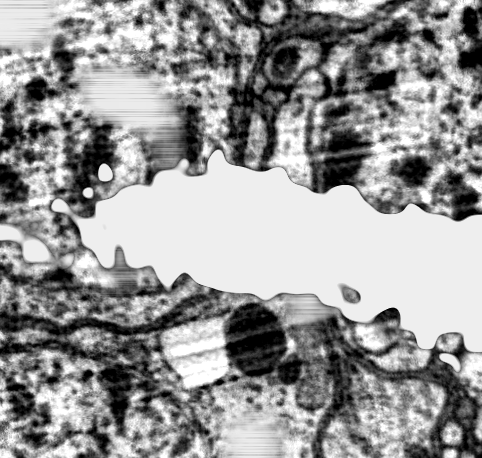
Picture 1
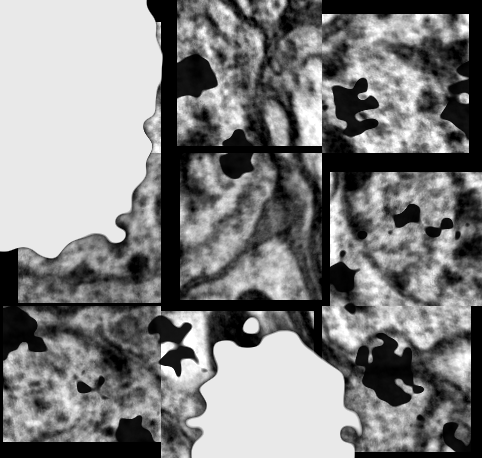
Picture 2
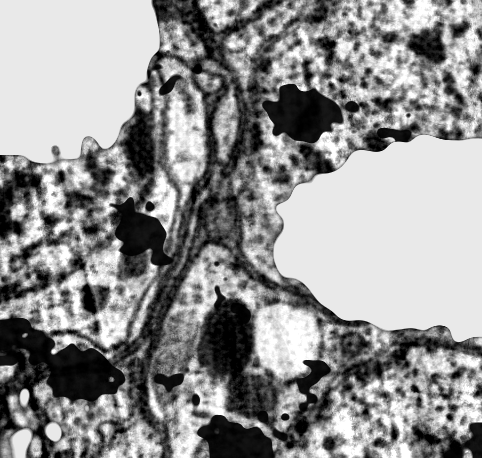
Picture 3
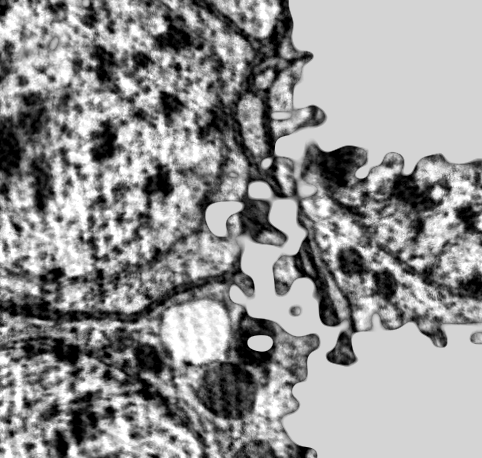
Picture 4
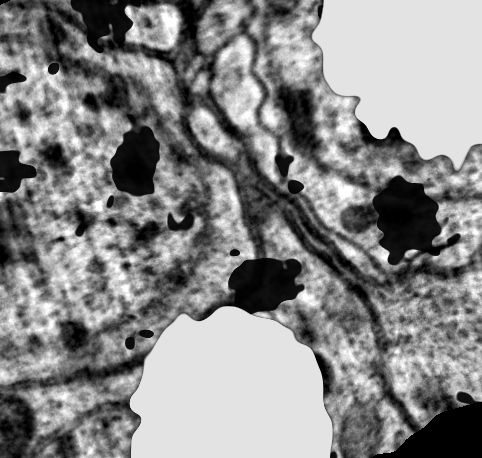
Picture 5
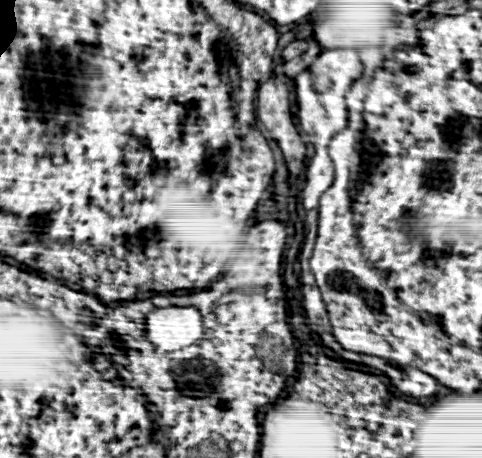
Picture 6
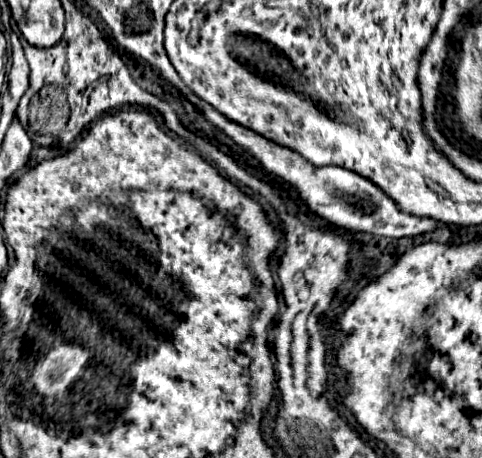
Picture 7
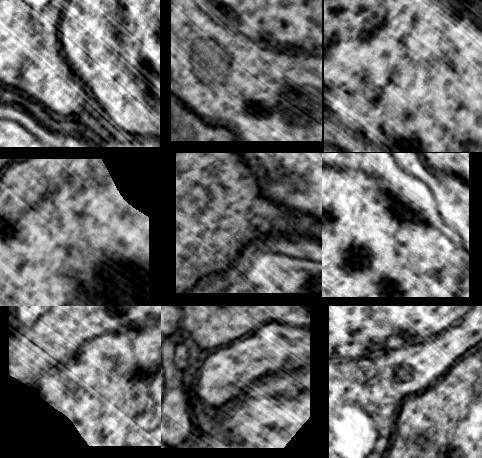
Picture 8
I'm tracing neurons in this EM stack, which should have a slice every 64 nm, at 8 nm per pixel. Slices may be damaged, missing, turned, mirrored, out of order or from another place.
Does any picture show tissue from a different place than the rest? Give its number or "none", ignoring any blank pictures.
7

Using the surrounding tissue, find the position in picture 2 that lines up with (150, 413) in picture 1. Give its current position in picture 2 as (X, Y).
(149, 402)

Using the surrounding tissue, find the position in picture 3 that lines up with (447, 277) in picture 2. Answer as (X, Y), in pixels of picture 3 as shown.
(29, 254)

